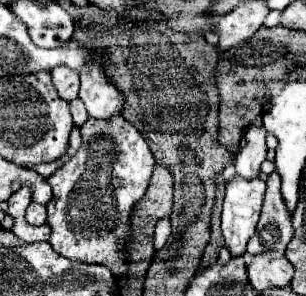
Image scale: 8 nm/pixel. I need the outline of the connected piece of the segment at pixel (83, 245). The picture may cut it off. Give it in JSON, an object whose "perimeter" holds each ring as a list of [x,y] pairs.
{"perimeter":[[[123,116],[109,118],[109,122],[105,122],[103,118],[101,120],[89,118],[81,126],[81,138],[83,142],[81,148],[75,152],[75,156],[47,178],[47,182],[53,188],[53,198],[47,204],[47,216],[49,216],[47,224],[53,230],[49,244],[67,258],[91,264],[93,262],[105,264],[115,278],[121,278],[121,274],[125,274],[125,238],[129,238],[127,220],[133,204],[141,200],[147,190],[155,158],[141,132]]]}

